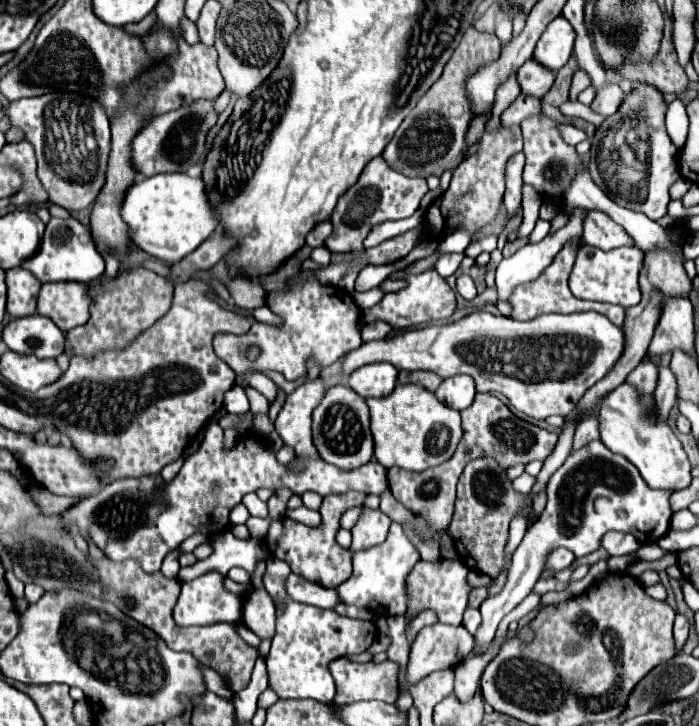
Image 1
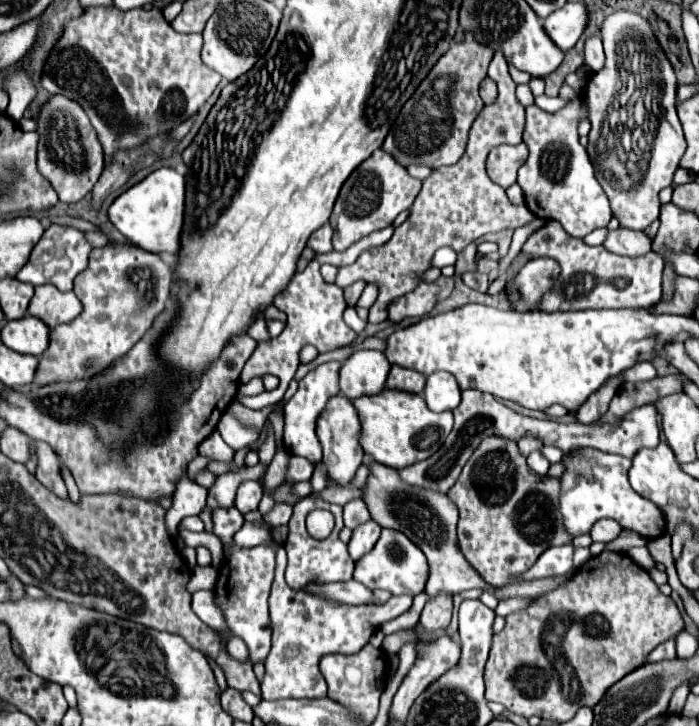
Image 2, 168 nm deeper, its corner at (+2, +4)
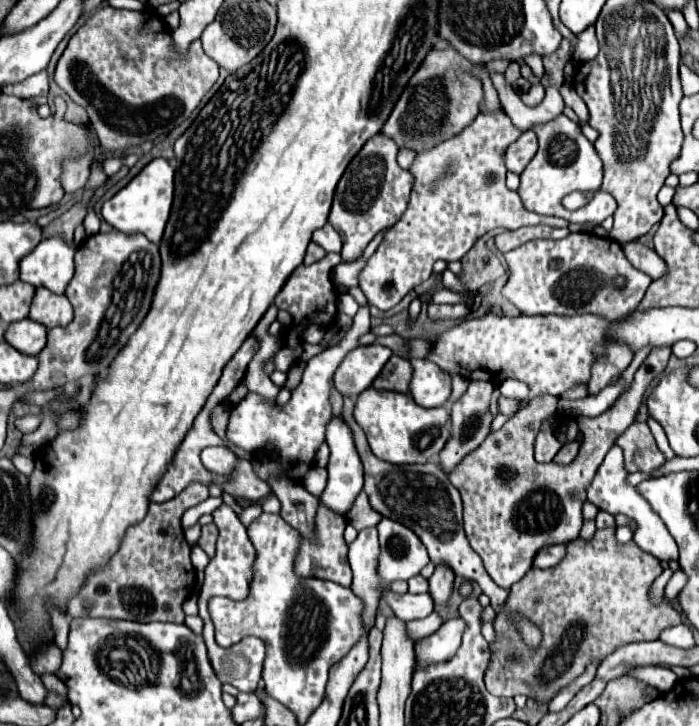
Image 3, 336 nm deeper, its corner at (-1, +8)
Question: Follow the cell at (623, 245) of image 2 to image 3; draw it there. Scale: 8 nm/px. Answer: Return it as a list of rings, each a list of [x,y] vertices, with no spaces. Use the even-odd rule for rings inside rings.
[[[625,242],[625,244],[621,244],[621,248],[625,250],[627,260],[637,270],[649,274],[653,280],[661,278],[667,272],[665,262],[657,256],[657,252],[653,248],[647,248],[643,242]]]

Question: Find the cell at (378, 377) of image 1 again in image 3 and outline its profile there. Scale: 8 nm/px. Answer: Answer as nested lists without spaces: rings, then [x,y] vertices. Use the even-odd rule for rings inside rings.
[[[379,344],[369,346],[357,346],[351,350],[341,366],[335,372],[335,388],[343,396],[359,396],[363,390],[367,390],[373,380],[379,376],[387,360],[391,358],[391,350]]]

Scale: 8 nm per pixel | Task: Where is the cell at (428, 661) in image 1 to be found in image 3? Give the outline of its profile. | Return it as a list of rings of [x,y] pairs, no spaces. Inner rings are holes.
[[[437,566],[429,578],[429,594],[437,606],[447,606],[453,594],[453,572],[447,566]]]

